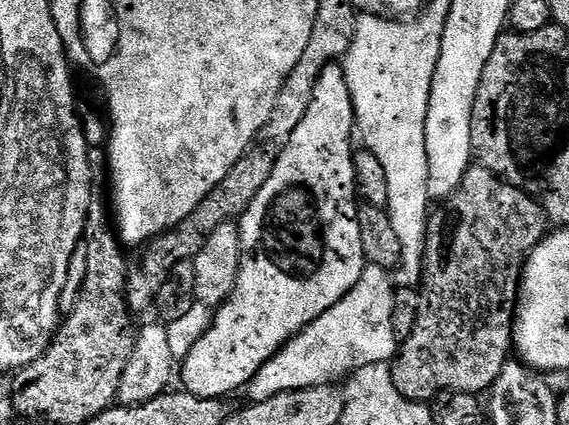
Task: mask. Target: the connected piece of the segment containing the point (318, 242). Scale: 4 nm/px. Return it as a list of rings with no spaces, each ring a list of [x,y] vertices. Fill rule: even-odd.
[[[331,64],[320,72],[320,80],[316,80],[312,104],[308,104],[304,120],[300,120],[296,132],[285,139],[283,150],[277,151],[272,176],[268,176],[264,188],[256,192],[256,200],[248,204],[238,222],[242,255],[236,288],[229,300],[213,311],[210,327],[186,358],[181,359],[180,382],[182,378],[181,389],[185,393],[197,398],[225,399],[233,390],[249,387],[264,364],[295,341],[303,328],[324,316],[332,304],[344,300],[344,296],[352,292],[356,280],[360,280],[368,263],[360,242],[360,206],[355,201],[355,147],[350,146],[350,137],[355,134],[354,105],[344,72],[341,65]]]

